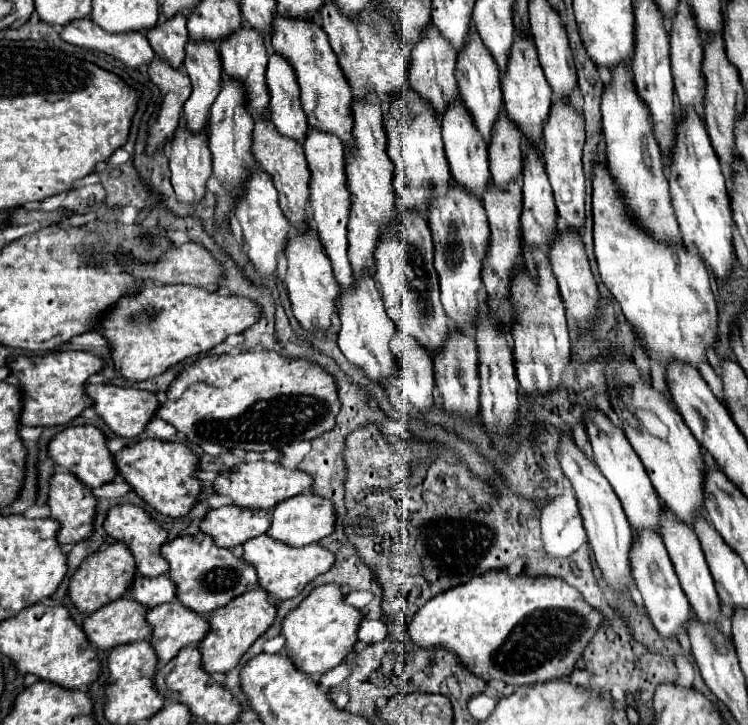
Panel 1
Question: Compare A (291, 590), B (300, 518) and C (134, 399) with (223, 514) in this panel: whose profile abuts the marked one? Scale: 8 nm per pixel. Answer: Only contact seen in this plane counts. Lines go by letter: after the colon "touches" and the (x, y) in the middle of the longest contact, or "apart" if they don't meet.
A: touches (254, 537)
B: touches (272, 520)
C: apart

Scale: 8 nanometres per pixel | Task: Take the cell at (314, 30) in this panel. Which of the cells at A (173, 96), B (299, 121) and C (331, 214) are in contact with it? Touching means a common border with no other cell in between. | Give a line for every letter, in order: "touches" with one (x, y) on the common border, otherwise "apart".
A: apart
B: touches (298, 84)
C: touches (330, 133)

